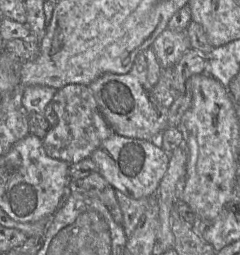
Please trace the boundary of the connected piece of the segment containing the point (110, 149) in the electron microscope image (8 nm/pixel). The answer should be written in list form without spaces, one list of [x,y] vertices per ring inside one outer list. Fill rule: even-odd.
[[[112,133],[92,154],[91,159],[98,166],[98,172],[114,187],[129,196],[140,199],[155,196],[164,177],[170,154],[156,141],[125,137]]]

